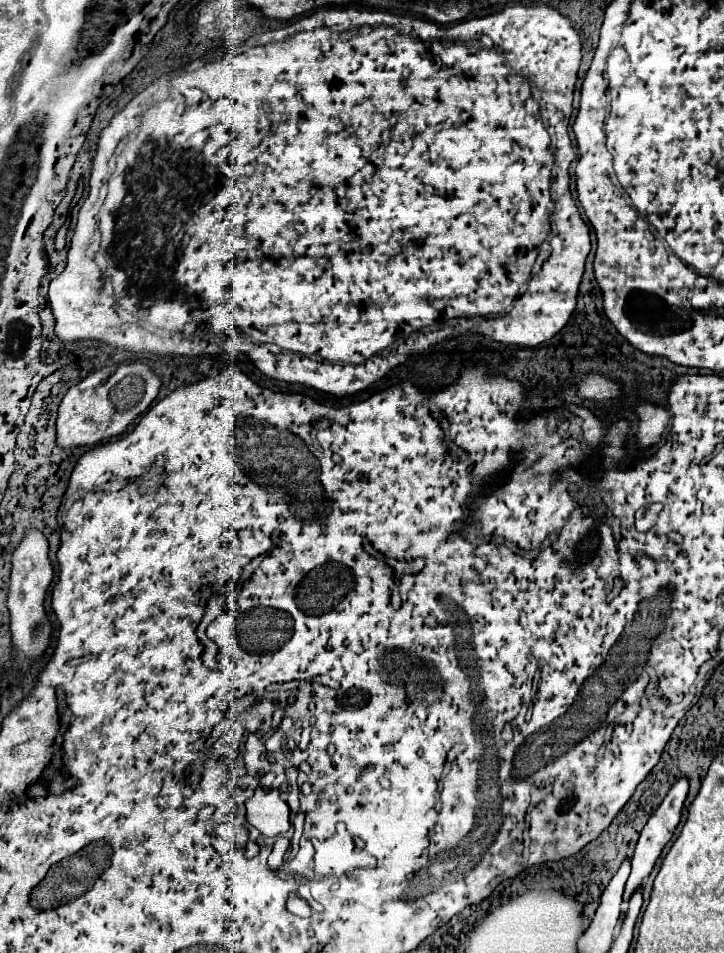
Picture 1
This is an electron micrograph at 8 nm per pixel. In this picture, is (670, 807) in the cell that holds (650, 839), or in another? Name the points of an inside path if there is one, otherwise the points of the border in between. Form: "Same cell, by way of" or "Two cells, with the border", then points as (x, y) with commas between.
Same cell, by way of (659, 825)

